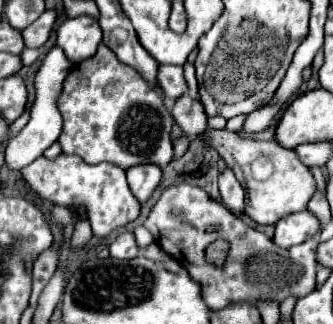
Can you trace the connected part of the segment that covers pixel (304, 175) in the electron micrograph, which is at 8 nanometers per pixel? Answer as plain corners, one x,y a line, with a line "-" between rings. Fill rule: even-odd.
212,128
200,134
200,138
210,148
214,148
226,160
226,164
236,172
236,178
246,192
246,214
258,224
276,224
282,216
304,210
316,192
316,182
310,168
300,162
294,150
286,150
278,146
278,142
274,140
258,142
258,140
242,138
240,134
232,134
228,130
212,130
-
252,164
262,164
262,170
258,168
256,172
252,172

